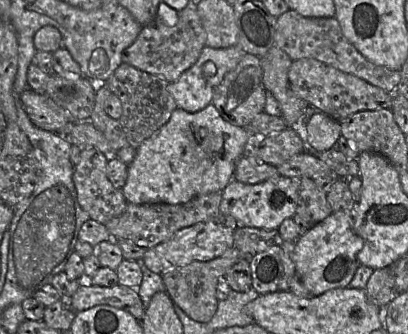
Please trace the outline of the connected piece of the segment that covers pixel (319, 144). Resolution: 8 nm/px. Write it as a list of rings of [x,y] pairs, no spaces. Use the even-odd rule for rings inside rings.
[[[316,113],[308,120],[305,128],[298,129],[298,134],[306,149],[325,151],[337,147],[341,136],[340,121],[325,113]]]

